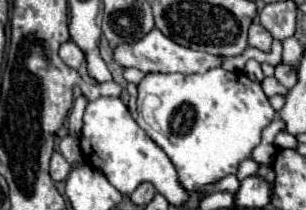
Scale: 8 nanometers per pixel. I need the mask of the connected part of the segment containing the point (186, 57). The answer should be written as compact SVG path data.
M158 28L150 30L136 44L118 46L114 50L114 60L116 60L116 64L126 66L126 68L140 68L142 72L162 72L162 74L168 74L168 72L198 74L198 72L206 72L214 66L220 66L220 62L222 62L222 58L218 58L218 56L212 56L212 54L206 54L206 52L196 52L196 50L190 50L186 46L178 46L174 40L166 38Z

